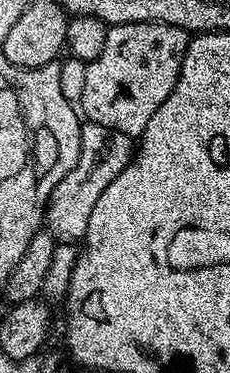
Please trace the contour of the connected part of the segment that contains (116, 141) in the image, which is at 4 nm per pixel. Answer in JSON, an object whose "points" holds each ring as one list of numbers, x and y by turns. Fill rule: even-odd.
{"points":[[90,121,86,123,85,141,81,148,81,156,77,160,73,172,69,172,69,176,65,176,65,180,58,182,51,193,51,197,55,200,55,228,51,233,55,235,60,243,78,243,83,239,89,228,89,216,93,213,93,208,97,205,101,192,105,192,105,188,109,188,109,184,113,184,113,180,117,180,117,176,127,167,132,157,133,138,131,136,114,131,113,128,102,127,101,124]]}

